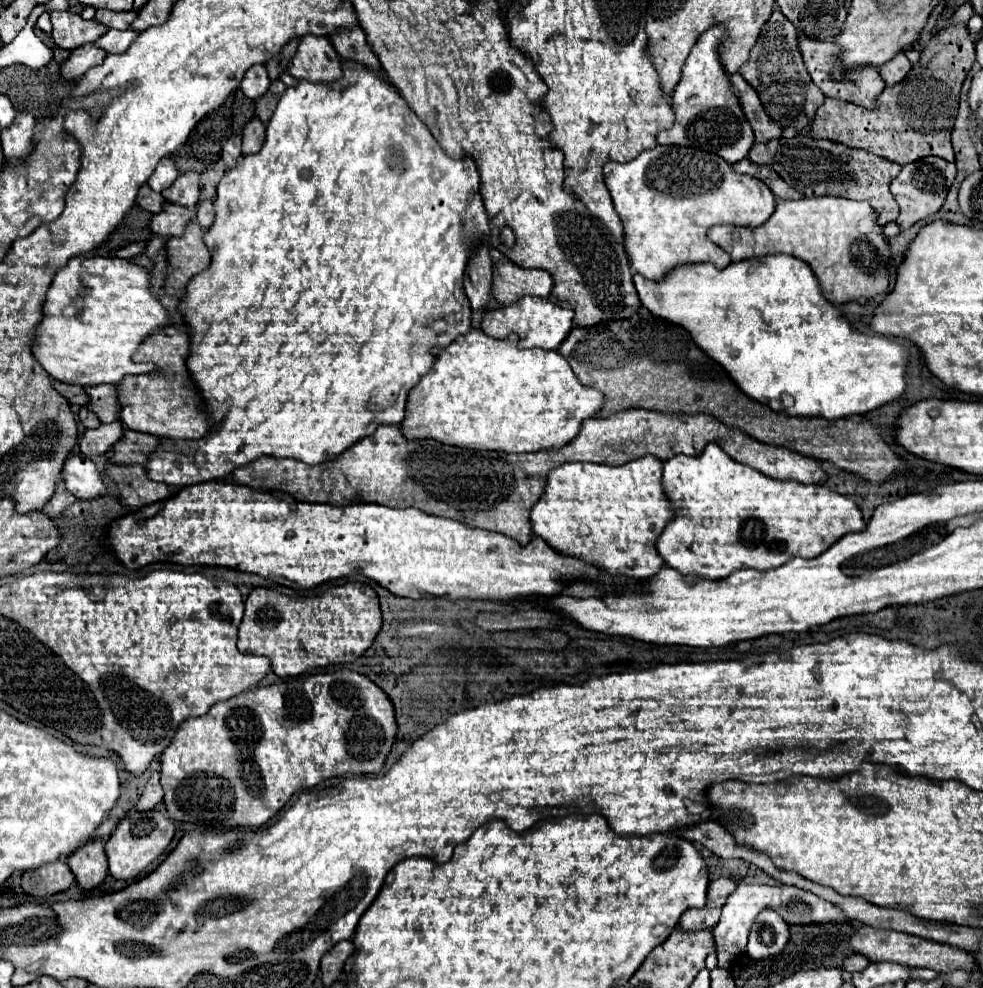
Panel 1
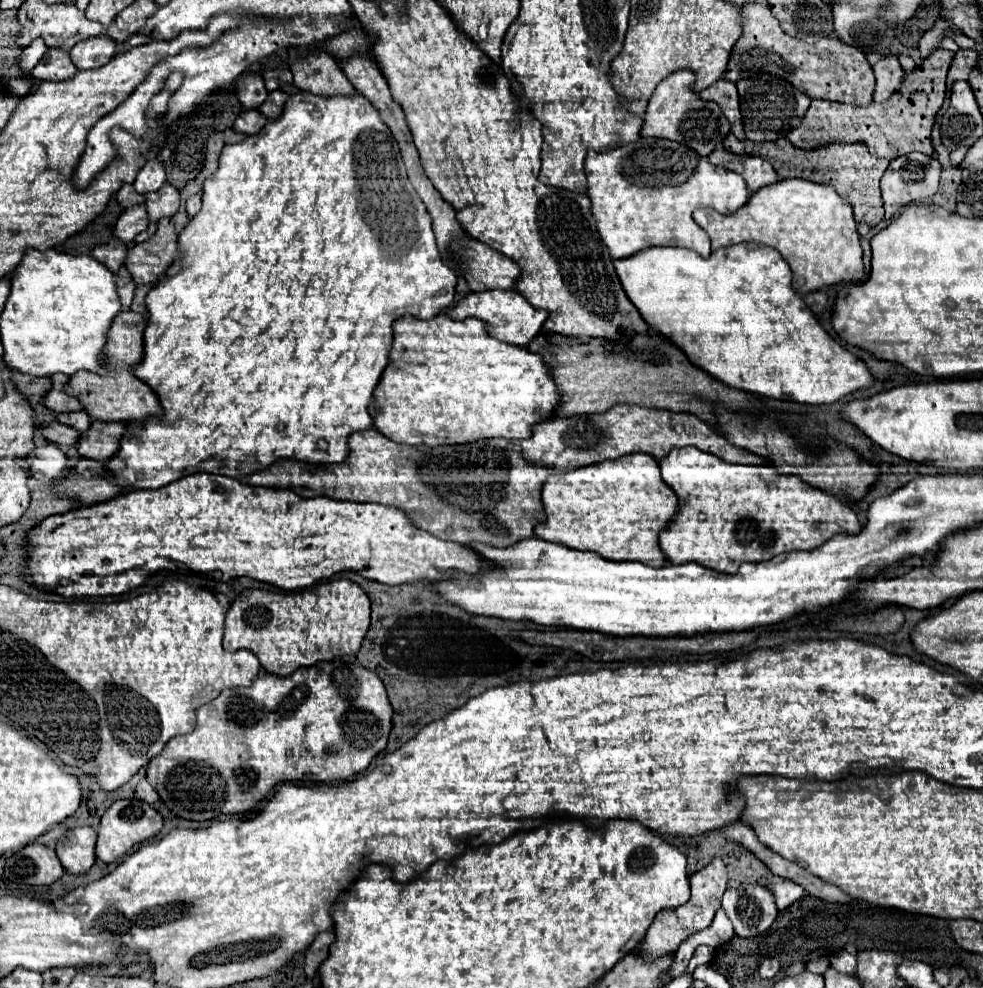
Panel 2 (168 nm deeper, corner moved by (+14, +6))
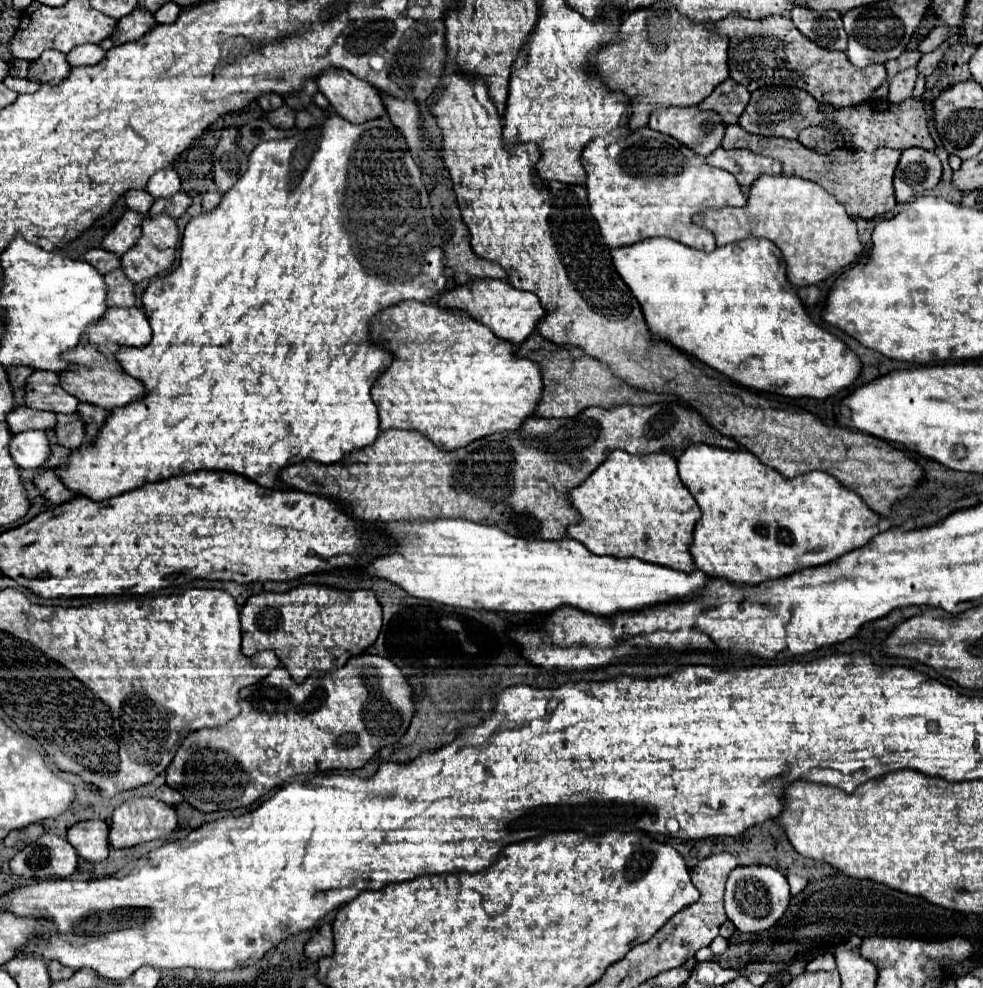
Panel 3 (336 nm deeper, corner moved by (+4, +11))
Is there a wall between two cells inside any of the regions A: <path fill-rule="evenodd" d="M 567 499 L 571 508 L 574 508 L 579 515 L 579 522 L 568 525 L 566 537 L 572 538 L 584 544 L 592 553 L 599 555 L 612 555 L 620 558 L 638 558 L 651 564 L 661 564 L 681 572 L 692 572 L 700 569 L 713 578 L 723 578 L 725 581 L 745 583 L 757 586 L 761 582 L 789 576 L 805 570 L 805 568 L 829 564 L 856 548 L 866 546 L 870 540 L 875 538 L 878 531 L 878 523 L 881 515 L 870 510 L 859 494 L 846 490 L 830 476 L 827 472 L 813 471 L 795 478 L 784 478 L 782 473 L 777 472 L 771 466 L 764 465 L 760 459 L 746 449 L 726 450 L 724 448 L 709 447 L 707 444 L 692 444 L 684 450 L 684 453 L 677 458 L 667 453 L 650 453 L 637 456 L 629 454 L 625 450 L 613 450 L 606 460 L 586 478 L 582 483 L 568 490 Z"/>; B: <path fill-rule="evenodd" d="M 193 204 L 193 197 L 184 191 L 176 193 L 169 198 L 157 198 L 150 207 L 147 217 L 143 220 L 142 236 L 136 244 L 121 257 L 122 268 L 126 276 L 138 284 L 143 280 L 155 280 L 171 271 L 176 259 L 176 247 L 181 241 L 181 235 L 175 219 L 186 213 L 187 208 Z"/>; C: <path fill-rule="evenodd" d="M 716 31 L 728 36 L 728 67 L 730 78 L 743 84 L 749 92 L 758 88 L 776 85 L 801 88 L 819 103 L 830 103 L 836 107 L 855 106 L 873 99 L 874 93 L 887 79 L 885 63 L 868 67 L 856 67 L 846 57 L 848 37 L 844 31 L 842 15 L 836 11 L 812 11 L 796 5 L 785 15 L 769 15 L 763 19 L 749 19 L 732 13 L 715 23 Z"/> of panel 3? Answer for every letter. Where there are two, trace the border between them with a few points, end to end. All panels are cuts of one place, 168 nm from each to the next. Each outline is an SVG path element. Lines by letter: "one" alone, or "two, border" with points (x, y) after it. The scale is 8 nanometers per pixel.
A: two, border (677, 459), (676, 468), (681, 482), (696, 501), (700, 512), (688, 547), (695, 568)
B: two, border (147, 217), (164, 213), (174, 219)
C: two, border (788, 14), (787, 16), (793, 25), (819, 46), (831, 50), (844, 51)

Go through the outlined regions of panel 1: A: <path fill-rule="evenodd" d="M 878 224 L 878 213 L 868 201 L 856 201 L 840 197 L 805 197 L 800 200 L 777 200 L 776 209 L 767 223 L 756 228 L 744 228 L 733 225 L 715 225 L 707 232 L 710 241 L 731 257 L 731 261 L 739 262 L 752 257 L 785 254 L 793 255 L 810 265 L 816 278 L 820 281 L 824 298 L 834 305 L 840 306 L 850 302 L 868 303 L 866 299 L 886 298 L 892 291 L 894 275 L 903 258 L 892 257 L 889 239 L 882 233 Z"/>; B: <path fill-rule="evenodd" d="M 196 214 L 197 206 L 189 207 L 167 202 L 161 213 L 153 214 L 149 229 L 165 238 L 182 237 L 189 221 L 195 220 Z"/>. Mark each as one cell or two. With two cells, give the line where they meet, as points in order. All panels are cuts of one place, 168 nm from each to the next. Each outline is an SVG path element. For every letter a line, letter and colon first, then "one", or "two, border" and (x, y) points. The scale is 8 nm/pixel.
A: one
B: one

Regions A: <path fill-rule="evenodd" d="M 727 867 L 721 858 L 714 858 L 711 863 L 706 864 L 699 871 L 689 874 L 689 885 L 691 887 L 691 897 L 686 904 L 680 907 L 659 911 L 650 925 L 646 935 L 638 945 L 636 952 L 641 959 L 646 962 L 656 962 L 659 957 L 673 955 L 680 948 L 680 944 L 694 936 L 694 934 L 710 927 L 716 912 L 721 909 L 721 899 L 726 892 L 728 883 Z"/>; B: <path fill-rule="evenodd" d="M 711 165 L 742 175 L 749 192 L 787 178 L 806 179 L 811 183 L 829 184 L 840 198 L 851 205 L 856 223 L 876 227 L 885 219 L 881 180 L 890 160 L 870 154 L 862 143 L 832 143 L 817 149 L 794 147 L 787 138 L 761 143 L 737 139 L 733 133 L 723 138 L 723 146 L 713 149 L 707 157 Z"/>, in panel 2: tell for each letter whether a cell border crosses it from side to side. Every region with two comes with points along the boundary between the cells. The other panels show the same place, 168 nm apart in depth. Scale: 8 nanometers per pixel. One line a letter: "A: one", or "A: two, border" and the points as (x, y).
A: one
B: two, border (722, 147), (740, 155), (757, 155), (765, 158), (779, 179)

